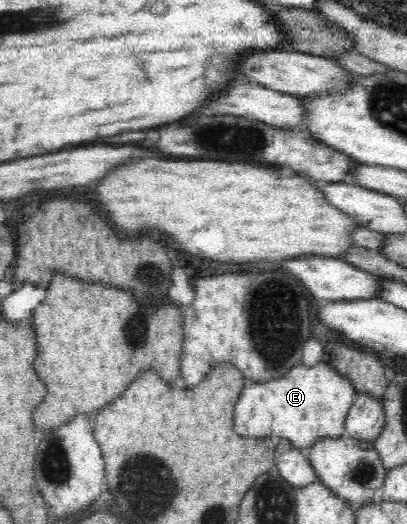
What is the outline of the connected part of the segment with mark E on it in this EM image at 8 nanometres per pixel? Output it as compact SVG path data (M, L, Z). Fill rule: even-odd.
M326 362L316 367L299 364L274 381L244 385L234 409L234 429L249 442L255 438L286 438L294 448L307 453L319 439L344 435L346 416L355 395L348 378Z

